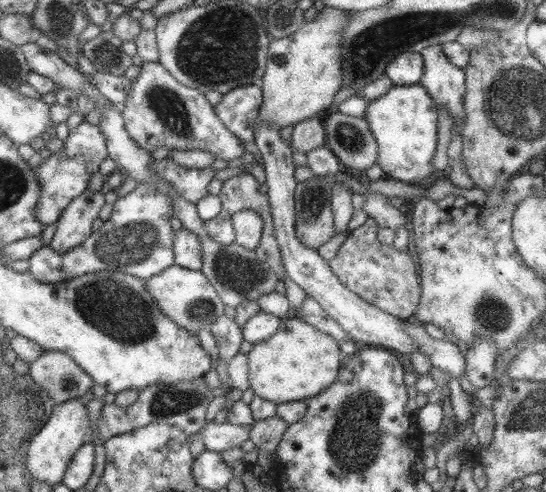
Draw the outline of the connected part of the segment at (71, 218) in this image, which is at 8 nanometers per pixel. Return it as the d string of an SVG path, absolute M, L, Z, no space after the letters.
M85 190L73 198L54 224L54 234L48 246L56 254L64 254L83 243L93 228L99 208L105 204L104 191Z

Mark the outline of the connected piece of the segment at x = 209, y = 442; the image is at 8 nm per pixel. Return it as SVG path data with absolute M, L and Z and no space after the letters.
M210 421L205 423L198 432L205 450L220 453L222 450L229 450L234 446L239 447L244 440L249 438L251 427L253 424L241 426L241 424L231 424L227 421L220 424Z

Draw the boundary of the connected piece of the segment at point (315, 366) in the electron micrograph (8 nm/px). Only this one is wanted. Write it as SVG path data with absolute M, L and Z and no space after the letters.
M291 314L282 319L275 334L255 343L247 352L247 382L254 397L276 405L295 400L308 400L326 390L339 372L344 359L337 341L313 325Z

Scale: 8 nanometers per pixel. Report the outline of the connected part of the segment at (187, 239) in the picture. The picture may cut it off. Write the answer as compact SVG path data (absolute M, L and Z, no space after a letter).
M180 227L175 231L173 238L174 265L191 270L200 270L202 252L200 251L199 237L191 233L191 231Z

